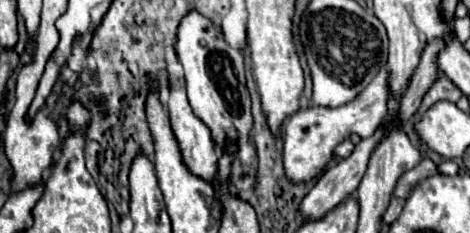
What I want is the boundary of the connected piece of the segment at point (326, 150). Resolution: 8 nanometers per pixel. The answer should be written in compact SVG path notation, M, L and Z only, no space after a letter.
M382 69L376 75L376 79L348 105L342 105L338 109L314 105L308 109L300 109L296 115L290 117L290 121L284 127L284 169L290 181L306 183L318 177L330 163L336 145L346 141L352 133L364 139L378 129L380 119L384 119L388 111L388 99L390 99L388 77L390 77L388 69Z

